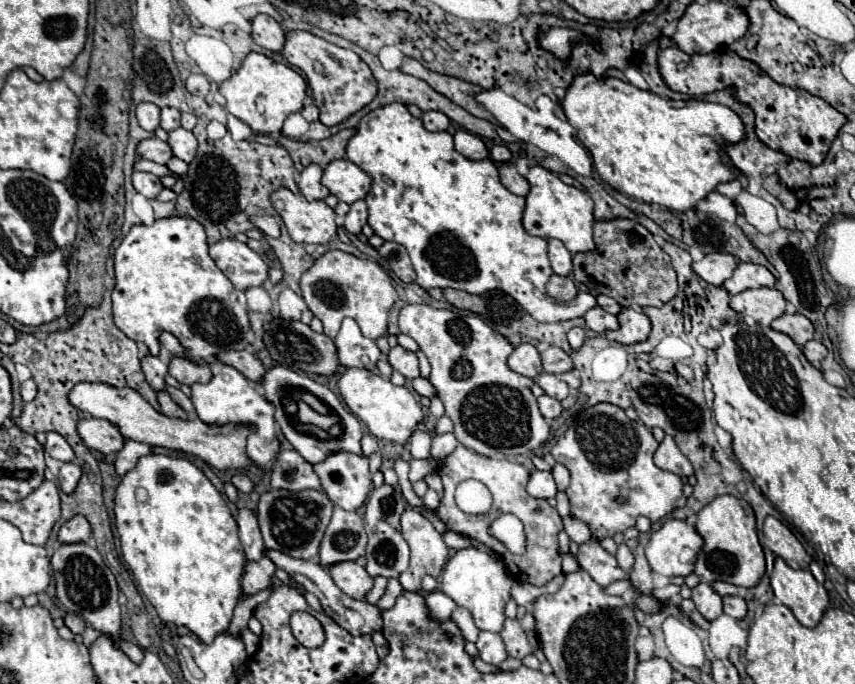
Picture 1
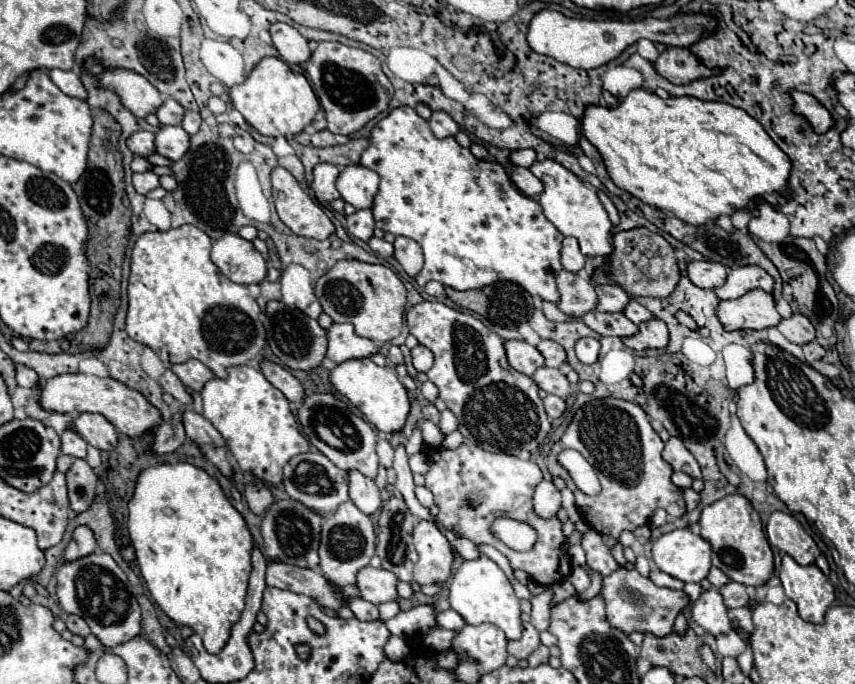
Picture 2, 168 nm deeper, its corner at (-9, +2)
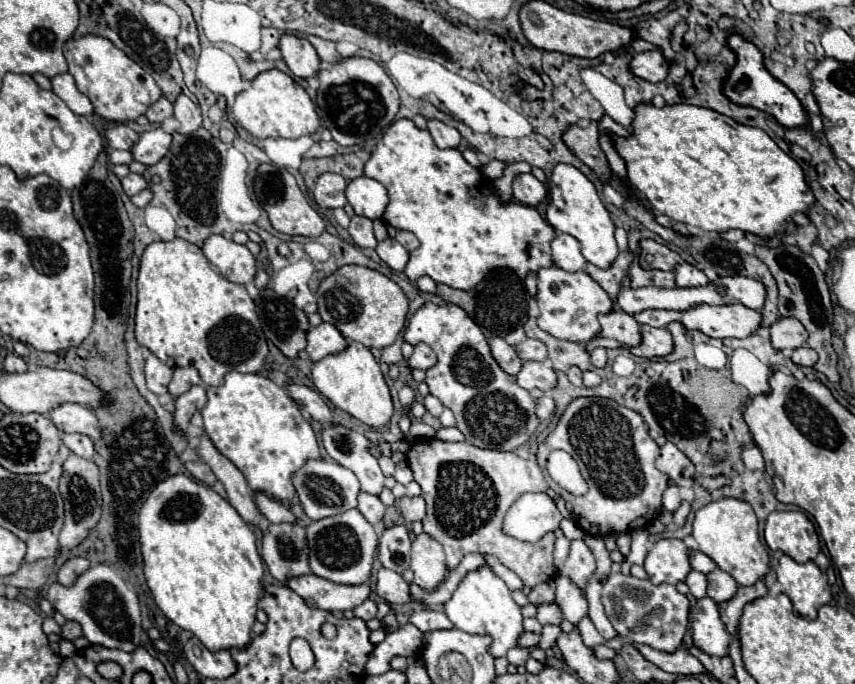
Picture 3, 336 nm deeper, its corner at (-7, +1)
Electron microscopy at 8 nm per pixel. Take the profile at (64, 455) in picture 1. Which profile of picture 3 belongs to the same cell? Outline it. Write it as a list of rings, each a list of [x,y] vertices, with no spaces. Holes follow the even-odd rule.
[[[64,434],[62,442],[82,458],[92,458],[94,454],[94,442],[84,434]]]

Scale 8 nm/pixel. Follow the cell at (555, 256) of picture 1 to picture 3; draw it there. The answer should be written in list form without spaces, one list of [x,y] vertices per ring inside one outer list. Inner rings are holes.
[[[556,232],[554,240],[550,242],[552,248],[552,260],[558,268],[566,270],[566,272],[578,272],[584,268],[586,260],[580,252],[580,242],[564,232]]]

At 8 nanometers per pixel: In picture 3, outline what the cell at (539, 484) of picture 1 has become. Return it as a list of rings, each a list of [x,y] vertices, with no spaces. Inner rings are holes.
[[[522,494],[506,512],[502,532],[522,542],[538,542],[546,532],[554,532],[562,520],[556,504],[546,494]]]

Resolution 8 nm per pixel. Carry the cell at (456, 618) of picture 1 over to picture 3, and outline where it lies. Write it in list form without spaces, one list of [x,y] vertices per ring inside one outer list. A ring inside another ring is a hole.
[[[430,608],[412,612],[410,624],[414,624],[414,626],[416,626],[418,630],[422,630],[422,632],[448,630],[448,628],[452,628],[452,622],[446,618],[444,612],[440,612],[440,610],[430,610]]]

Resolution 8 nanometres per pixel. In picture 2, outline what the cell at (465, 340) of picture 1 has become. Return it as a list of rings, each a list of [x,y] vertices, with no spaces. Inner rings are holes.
[[[422,301],[406,313],[410,333],[420,345],[434,353],[434,365],[426,373],[438,387],[448,409],[458,417],[458,431],[466,443],[490,453],[524,455],[534,453],[550,433],[552,425],[538,397],[532,377],[508,365],[504,339],[476,319],[470,311],[446,307],[440,301]]]

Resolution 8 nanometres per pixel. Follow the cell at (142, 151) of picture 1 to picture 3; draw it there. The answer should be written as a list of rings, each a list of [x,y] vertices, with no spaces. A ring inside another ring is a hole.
[[[104,122],[104,136],[110,148],[116,150],[130,150],[130,146],[138,140],[138,134],[126,126],[126,124],[118,124],[118,122]]]

